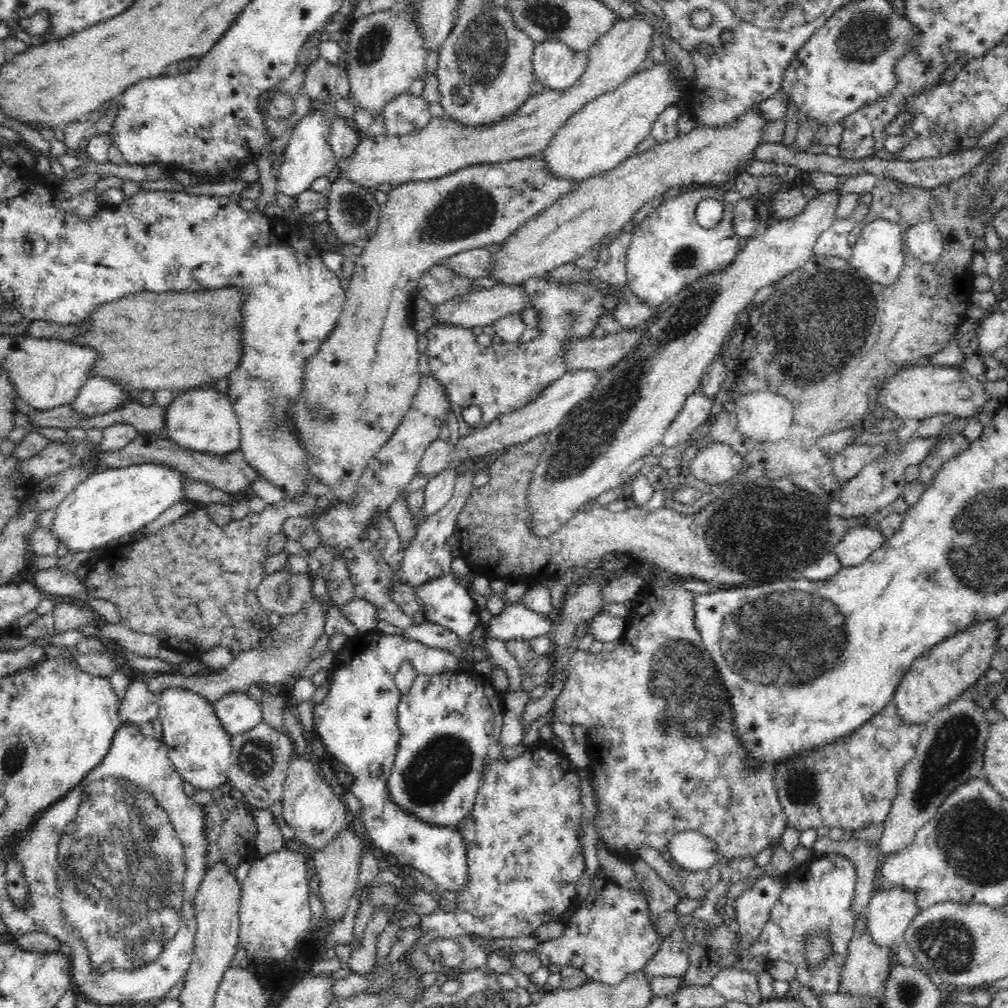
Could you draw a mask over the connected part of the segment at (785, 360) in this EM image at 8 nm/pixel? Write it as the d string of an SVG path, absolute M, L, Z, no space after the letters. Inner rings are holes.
M1005 140L1000 141L996 148L988 153L980 164L970 169L964 176L948 181L937 187L922 188L903 183L892 177L884 177L877 181L876 188L872 190L872 200L869 204L869 212L860 223L848 234L848 244L852 246L857 240L858 234L870 222L877 219L885 219L898 224L905 232L913 225L932 222L941 230L945 241L945 251L940 265L928 266L914 255L907 253L904 266L898 280L892 286L878 284L857 268L852 267L848 261L838 257L813 255L804 266L778 280L774 294L766 299L762 306L762 320L748 332L739 352L739 368L736 376L736 386L742 394L750 394L754 391L768 390L786 396L794 405L794 423L791 433L784 439L772 443L756 442L749 437L740 434L736 438L736 424L726 424L726 420L718 420L714 424L714 430L718 438L709 438L718 443L729 445L732 450L740 454L743 459L742 470L739 475L732 478L728 485L708 485L694 477L689 469L691 460L697 456L697 449L690 449L684 454L681 469L678 476L672 476L665 487L667 495L664 507L668 507L686 516L695 515L705 506L710 505L725 487L731 487L740 481L756 481L767 479L788 479L790 483L806 490L806 493L814 494L822 498L827 504L841 502L841 489L837 477L833 475L833 460L826 456L826 452L820 447L820 438L828 434L839 433L846 428L850 429L854 424L864 420L868 412L868 402L872 402L871 393L874 388L884 383L889 377L893 377L902 369L916 365L916 362L924 356L932 356L946 348L946 345L956 335L959 325L966 318L966 309L971 305L971 283L975 274L970 270L970 262L978 251L972 247L977 238L984 237L985 224L979 220L973 220L968 216L968 210L980 210L984 223L991 222L996 214L988 213L986 207L992 202L992 193L986 189L988 170L992 170L992 164L998 160L998 154L1004 146ZM687 486L700 491L700 499L694 504L679 504L672 500L675 489Z

